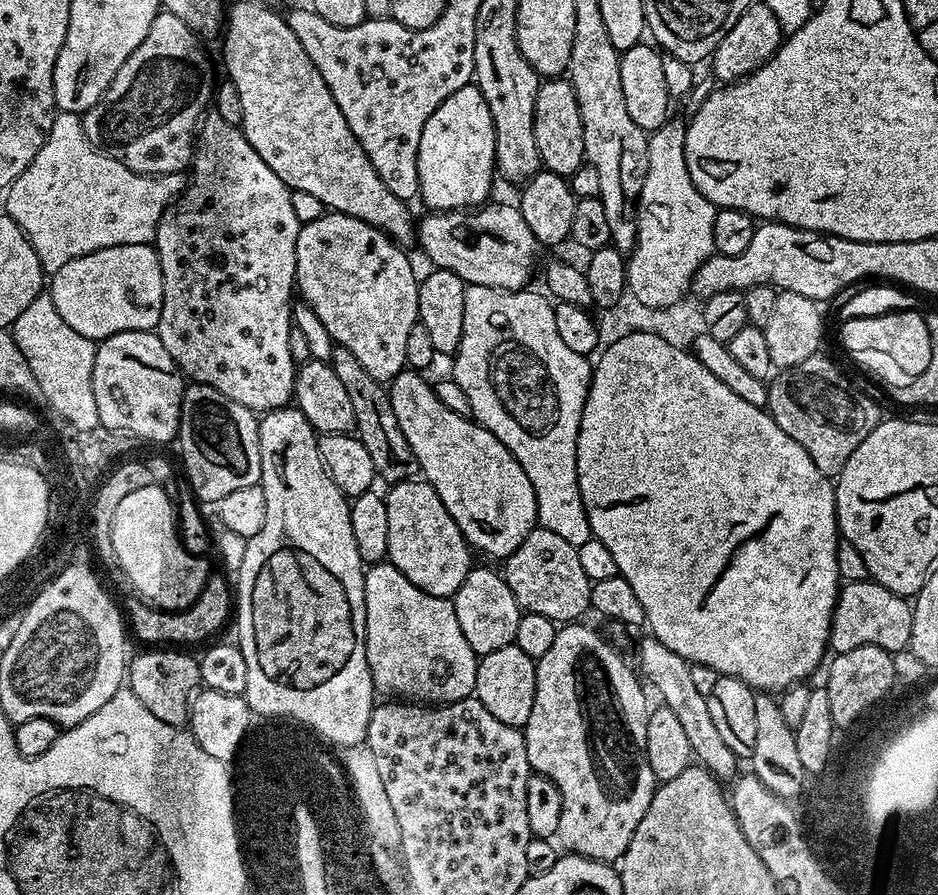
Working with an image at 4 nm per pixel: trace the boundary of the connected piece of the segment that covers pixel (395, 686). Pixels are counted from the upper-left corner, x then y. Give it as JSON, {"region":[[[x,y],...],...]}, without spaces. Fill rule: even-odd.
{"region":[[[387,562],[373,564],[364,573],[364,597],[366,598],[366,658],[372,675],[372,686],[377,693],[385,692],[385,697],[399,698],[404,702],[423,702],[428,706],[452,704],[455,700],[469,699],[476,690],[476,666],[478,657],[474,650],[470,650],[470,642],[462,635],[462,626],[458,626],[458,614],[454,614],[454,606],[451,599],[426,594],[406,574],[402,574],[396,567]]]}

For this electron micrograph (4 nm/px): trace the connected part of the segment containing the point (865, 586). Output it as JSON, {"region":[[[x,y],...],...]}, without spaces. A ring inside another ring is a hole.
{"region":[[[871,578],[844,584],[836,597],[828,642],[833,653],[858,650],[858,646],[878,646],[893,654],[905,651],[912,642],[912,604]]]}

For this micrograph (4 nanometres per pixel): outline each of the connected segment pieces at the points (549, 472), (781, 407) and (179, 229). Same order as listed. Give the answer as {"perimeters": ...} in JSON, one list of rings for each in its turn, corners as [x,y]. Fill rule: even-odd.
{"perimeters":[[[[467,285],[466,314],[462,314],[462,342],[459,350],[454,353],[456,365],[453,366],[450,376],[451,379],[458,382],[458,386],[462,386],[462,391],[466,393],[466,399],[470,401],[472,407],[471,419],[475,420],[477,424],[481,424],[486,430],[490,430],[490,434],[494,434],[494,438],[498,438],[498,442],[502,442],[502,446],[506,446],[506,450],[510,450],[510,454],[522,466],[522,470],[526,470],[526,478],[530,478],[530,486],[534,486],[536,519],[539,527],[551,530],[554,534],[560,535],[565,542],[570,542],[570,546],[580,548],[582,542],[593,539],[592,527],[586,518],[586,510],[578,490],[576,447],[578,446],[578,430],[582,422],[582,410],[588,397],[588,387],[592,381],[594,364],[589,357],[574,354],[574,350],[570,350],[570,346],[566,346],[566,342],[562,342],[562,337],[558,335],[558,326],[554,323],[556,309],[553,301],[547,295],[544,295],[545,297],[539,296],[538,293],[532,291],[498,292],[496,289],[486,286]]],[[[824,354],[783,369],[768,384],[767,411],[772,413],[774,422],[810,454],[814,466],[829,478],[840,475],[846,462],[850,462],[850,454],[862,446],[862,438],[877,428],[882,419],[879,406],[866,393],[859,392]]],[[[212,110],[203,117],[196,134],[188,185],[184,187],[181,196],[164,211],[156,227],[154,247],[162,266],[162,282],[164,283],[162,314],[154,329],[156,335],[160,337],[162,346],[166,346],[170,358],[174,358],[177,368],[189,381],[210,386],[214,390],[218,390],[218,394],[226,394],[226,398],[246,406],[257,414],[289,407],[293,403],[296,391],[298,365],[290,354],[290,330],[294,326],[292,322],[292,305],[294,303],[292,292],[294,296],[296,243],[301,224],[294,214],[294,206],[290,206],[292,193],[292,189],[284,185],[282,178],[278,178],[278,174],[274,174],[274,170],[270,170],[270,166],[266,166],[266,162],[262,162],[258,150],[254,150],[254,146],[250,146],[250,142],[244,136],[243,127],[230,122],[222,122],[222,114]]]]}

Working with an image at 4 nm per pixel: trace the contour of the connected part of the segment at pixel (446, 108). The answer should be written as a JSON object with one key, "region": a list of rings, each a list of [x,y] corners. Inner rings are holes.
{"region":[[[470,83],[454,90],[422,126],[422,142],[418,142],[419,199],[428,210],[475,210],[491,197],[492,179],[497,176],[494,118],[490,118],[490,106],[486,106],[480,89]]]}

